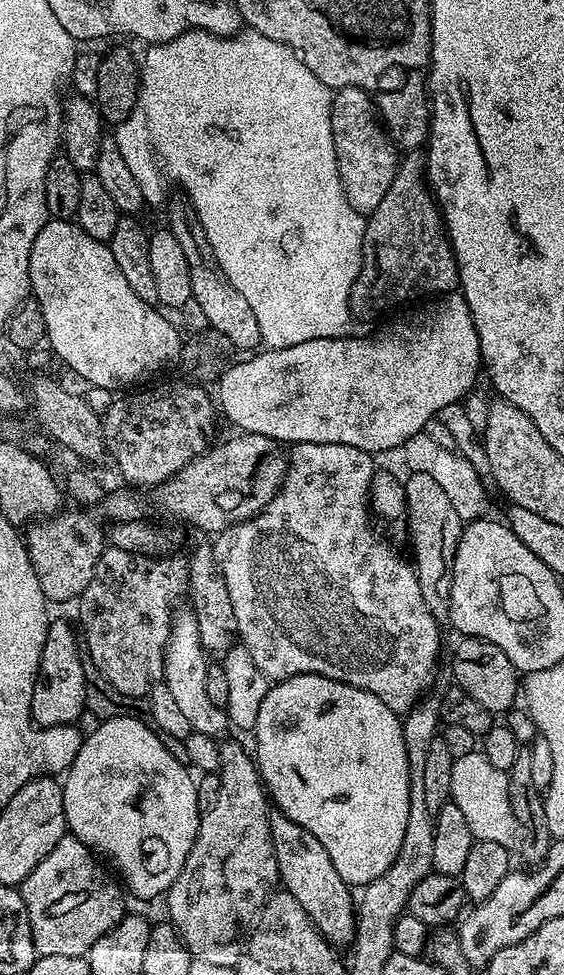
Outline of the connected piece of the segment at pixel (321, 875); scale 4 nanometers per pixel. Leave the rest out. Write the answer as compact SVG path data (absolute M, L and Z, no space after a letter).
M279 810L269 811L268 818L272 845L274 846L274 858L280 875L279 883L282 885L283 891L294 894L298 906L302 906L302 910L306 910L308 920L314 922L314 926L328 939L329 944L333 946L351 945L356 939L354 892L349 884L344 881L342 874L338 874L334 862L330 862L330 854L326 854L326 846L322 846L322 842L318 842L318 838L314 838L314 834L310 834L310 830L298 826L298 822L294 822L284 812Z

